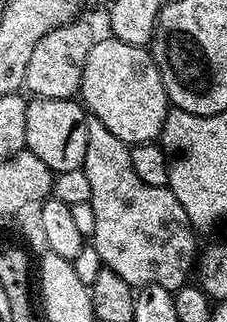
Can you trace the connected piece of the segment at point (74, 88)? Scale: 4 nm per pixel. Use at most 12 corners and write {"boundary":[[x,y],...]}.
{"boundary":[[88,24],[45,31],[24,84],[39,99],[81,92],[96,35]]}

